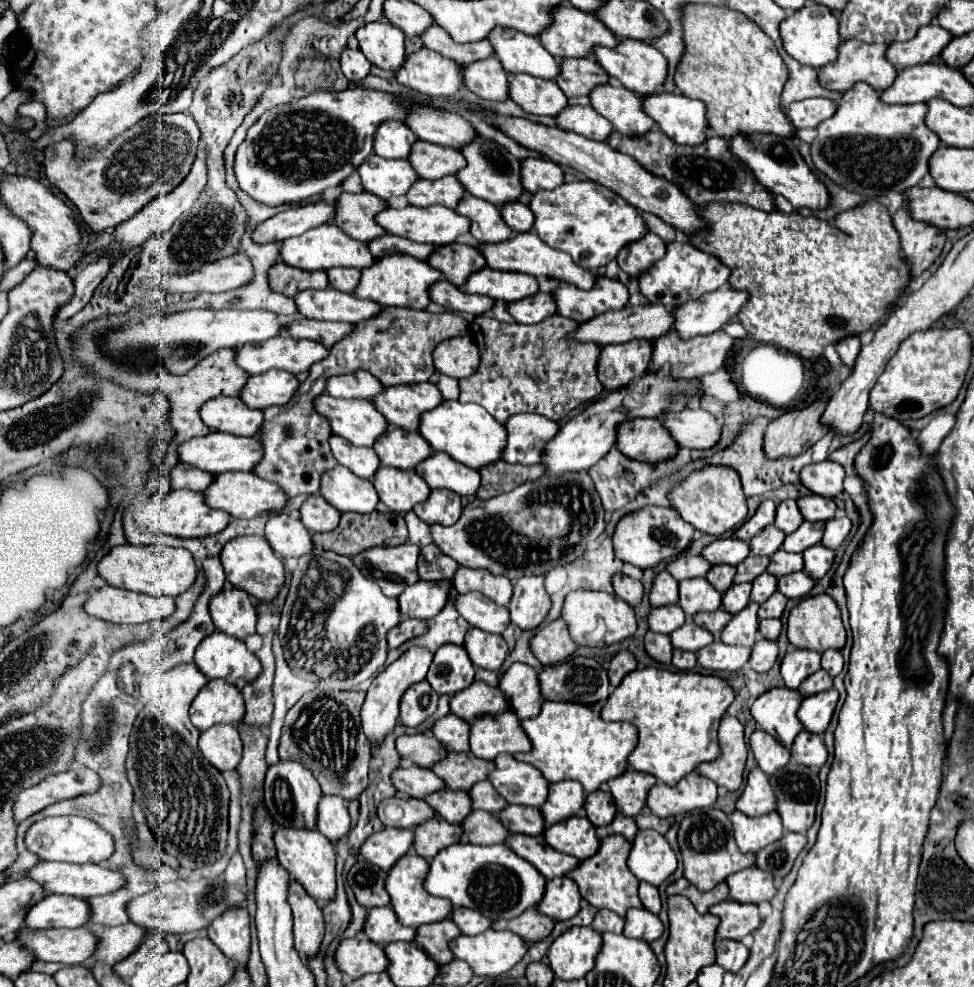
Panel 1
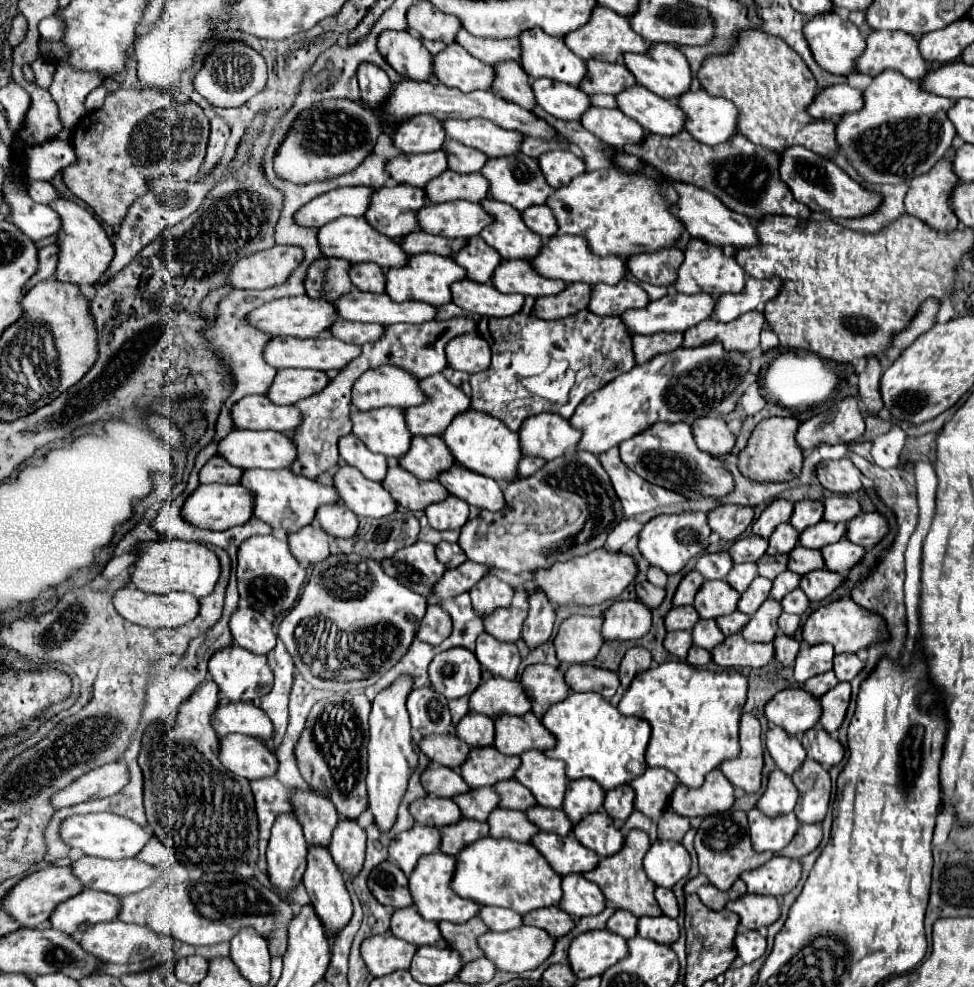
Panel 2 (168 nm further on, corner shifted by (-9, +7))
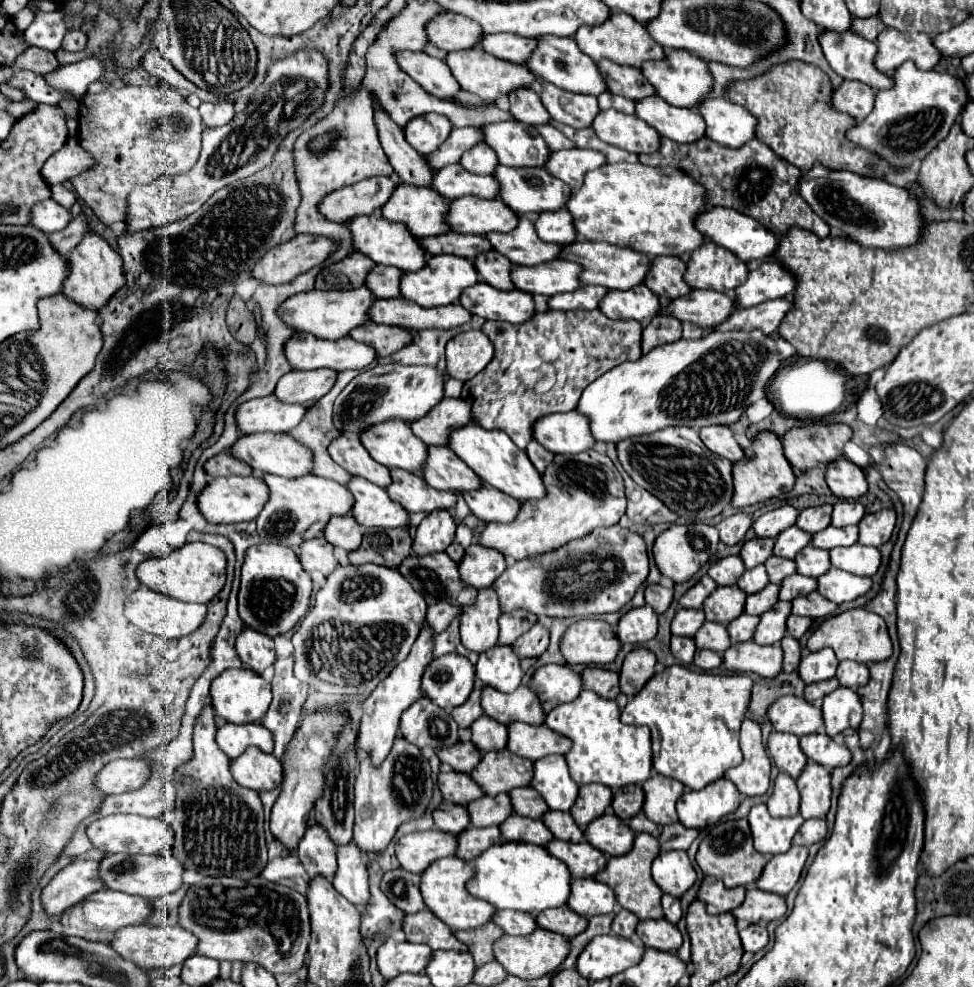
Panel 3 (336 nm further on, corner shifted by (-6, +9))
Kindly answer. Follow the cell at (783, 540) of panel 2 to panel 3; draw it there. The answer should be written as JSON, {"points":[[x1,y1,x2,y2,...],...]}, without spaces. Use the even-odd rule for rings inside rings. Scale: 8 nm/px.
{"points":[[796,525,782,531,782,535,778,535,776,545,774,545,774,555,778,557,786,557,786,559,794,559,808,543,810,543,812,535,798,529]]}

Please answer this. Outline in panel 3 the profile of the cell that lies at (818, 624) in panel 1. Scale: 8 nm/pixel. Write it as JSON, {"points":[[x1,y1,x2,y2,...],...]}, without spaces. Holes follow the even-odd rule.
{"points":[[850,609,846,613,826,619,808,639,810,651,820,651,824,647,834,649,840,661,852,659,858,663,876,663,876,661,886,661,892,655,892,643,886,631,886,623,882,621,880,615,874,615,866,609]]}

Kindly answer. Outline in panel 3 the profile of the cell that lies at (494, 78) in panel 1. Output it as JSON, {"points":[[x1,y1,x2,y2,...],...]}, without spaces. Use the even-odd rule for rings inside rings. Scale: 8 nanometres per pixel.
{"points":[[522,89,522,91,510,93,510,113,516,121,528,123,528,125,550,123,550,115,544,109,544,105,534,89]]}

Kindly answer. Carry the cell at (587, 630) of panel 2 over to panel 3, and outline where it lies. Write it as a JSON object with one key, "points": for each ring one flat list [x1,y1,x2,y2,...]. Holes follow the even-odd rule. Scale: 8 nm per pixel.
{"points":[[580,619,568,627,562,639,562,655,570,665,614,663,620,641,606,621]]}

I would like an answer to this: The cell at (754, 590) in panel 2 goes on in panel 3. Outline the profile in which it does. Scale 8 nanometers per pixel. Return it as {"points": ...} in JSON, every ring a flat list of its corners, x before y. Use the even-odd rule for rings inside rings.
{"points":[[768,583,762,591,758,591,754,595,748,595,746,613,748,615,762,615,762,613,770,611,778,601,778,591,780,591,780,585]]}

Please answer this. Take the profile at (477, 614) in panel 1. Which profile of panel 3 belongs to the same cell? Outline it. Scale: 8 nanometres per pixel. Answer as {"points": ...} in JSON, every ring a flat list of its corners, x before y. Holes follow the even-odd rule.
{"points":[[528,611,500,615,500,639,498,639,498,643,512,645,520,635,524,635,536,623,538,623,538,617,528,613]]}

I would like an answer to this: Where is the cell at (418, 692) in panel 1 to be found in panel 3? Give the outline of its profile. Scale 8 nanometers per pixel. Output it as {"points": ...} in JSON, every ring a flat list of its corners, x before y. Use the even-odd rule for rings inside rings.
{"points":[[420,699,400,719,400,737,424,749,442,749,458,743,458,725,430,699]]}

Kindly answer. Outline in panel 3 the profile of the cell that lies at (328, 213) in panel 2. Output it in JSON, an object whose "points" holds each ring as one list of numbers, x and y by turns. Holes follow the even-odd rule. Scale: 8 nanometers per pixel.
{"points":[[370,177,326,195,318,209,328,219,340,223,342,219,370,215,374,209,380,209,392,197,394,189,396,183,390,177]]}

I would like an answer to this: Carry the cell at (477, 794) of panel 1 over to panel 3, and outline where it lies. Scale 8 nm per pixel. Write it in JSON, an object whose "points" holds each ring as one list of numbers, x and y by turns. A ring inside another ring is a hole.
{"points":[[522,787,518,791,510,791,510,799,514,803,514,811,522,817,542,819,542,815,548,811,546,801,534,787]]}

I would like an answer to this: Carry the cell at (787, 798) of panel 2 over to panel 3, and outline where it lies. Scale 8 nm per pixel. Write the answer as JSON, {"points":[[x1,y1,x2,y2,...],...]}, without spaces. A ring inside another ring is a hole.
{"points":[[780,773,774,781,774,791,768,799,768,811,772,817,794,817,800,813,800,791,796,787,796,781]]}

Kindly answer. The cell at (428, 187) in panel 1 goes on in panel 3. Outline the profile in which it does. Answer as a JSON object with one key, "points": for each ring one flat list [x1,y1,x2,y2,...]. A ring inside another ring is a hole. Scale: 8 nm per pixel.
{"points":[[454,163,436,171,434,189,440,191,448,201,454,201,464,195,496,199,500,191,500,183,494,175,474,175,466,171,460,163]]}

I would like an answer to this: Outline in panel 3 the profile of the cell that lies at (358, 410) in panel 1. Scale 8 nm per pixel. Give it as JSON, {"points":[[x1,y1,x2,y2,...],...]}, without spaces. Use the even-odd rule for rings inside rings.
{"points":[[390,419,390,423,380,423,378,427,364,431,360,435,360,441,374,461,390,469,400,467,414,475,422,475,428,459,428,445,424,445,412,433,408,423]]}

